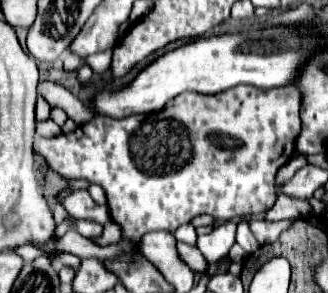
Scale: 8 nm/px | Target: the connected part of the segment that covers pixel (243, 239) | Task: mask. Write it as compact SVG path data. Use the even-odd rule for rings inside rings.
M240 222L238 224L238 232L236 232L236 242L248 252L248 254L252 254L252 252L256 252L258 250L258 242L256 242L256 238L252 236L252 232L250 232L250 228L248 228L248 222Z

